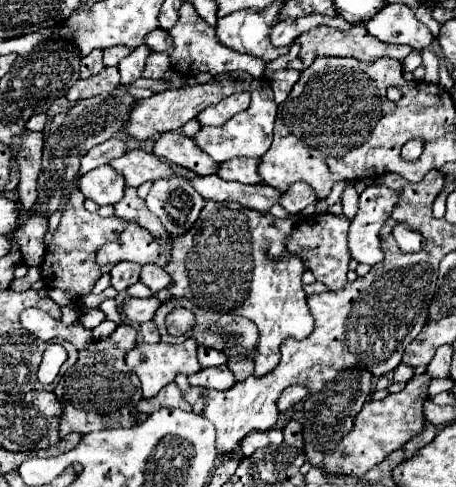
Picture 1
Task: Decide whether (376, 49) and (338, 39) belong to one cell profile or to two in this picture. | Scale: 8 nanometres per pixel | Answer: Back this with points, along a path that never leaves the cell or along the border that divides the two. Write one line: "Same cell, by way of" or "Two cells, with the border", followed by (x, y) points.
Same cell, by way of (357, 47)

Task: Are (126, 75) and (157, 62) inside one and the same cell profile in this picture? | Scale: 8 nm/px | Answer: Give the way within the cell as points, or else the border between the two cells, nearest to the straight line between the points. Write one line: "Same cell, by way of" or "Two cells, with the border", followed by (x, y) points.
Two cells, with the border (142, 77), (142, 72), (144, 71), (146, 60), (153, 51)

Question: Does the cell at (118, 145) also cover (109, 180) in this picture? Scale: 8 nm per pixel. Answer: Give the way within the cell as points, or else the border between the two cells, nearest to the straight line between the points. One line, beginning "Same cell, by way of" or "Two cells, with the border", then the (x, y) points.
Two cells, with the border (79, 175), (87, 174), (90, 170), (98, 168), (98, 166), (109, 165)

